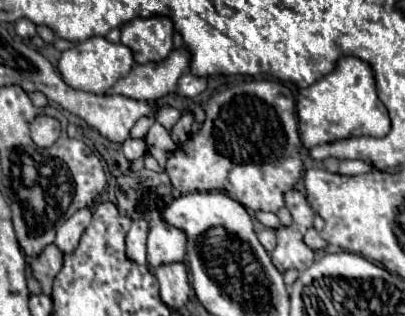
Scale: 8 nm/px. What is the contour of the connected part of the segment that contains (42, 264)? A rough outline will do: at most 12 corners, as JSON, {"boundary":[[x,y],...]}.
{"boundary":[[47,245],[31,259],[33,277],[51,295],[53,277],[61,269],[61,251]]}

